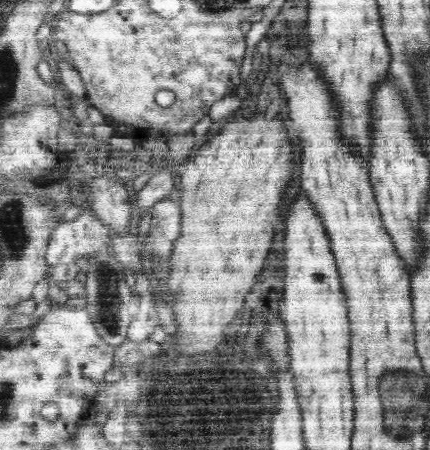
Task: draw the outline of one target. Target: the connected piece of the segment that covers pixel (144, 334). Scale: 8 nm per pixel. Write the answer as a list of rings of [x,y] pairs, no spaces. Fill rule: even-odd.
[[[144,292],[144,294],[136,297],[139,302],[139,309],[136,316],[133,316],[128,331],[129,340],[132,343],[149,340],[151,334],[154,334],[158,328],[162,328],[162,320],[160,320],[160,312],[158,312],[154,296]]]

